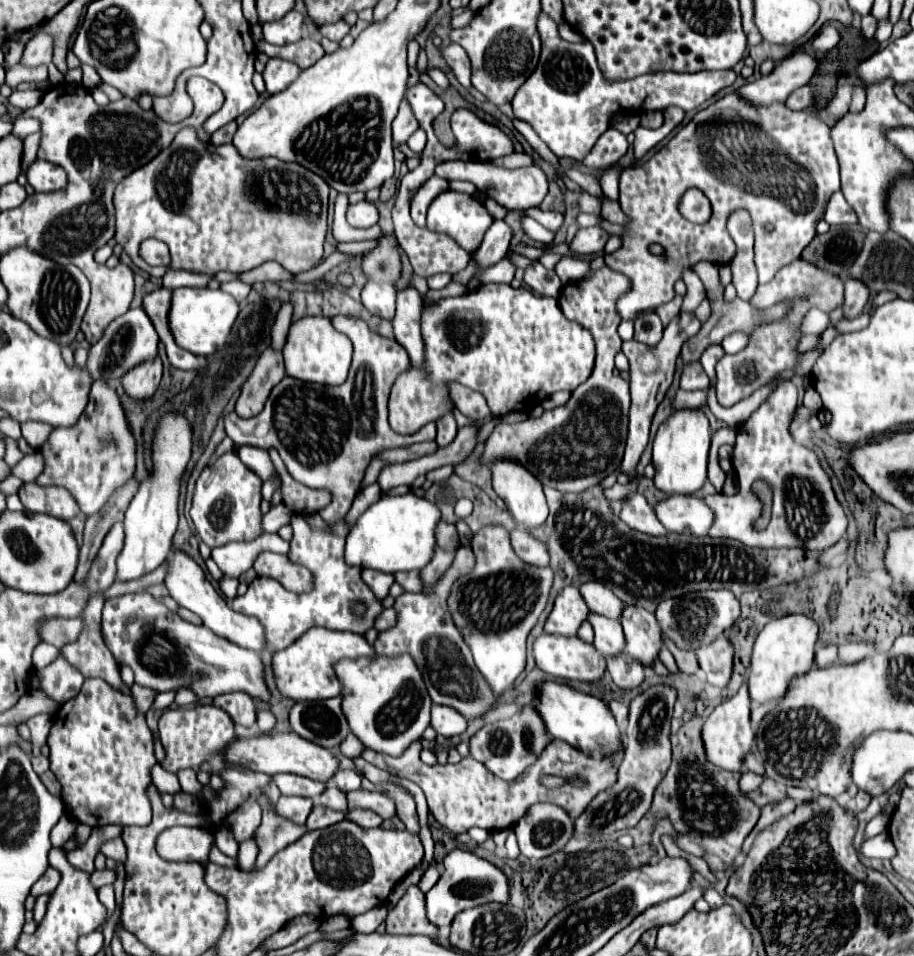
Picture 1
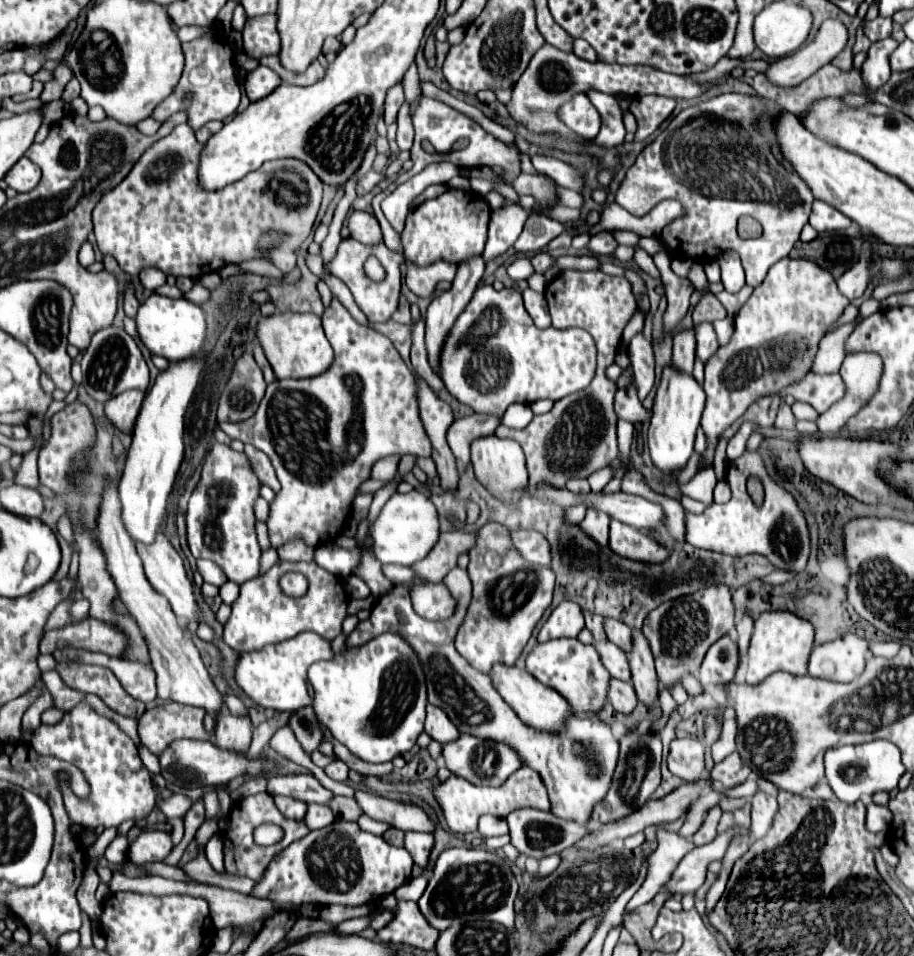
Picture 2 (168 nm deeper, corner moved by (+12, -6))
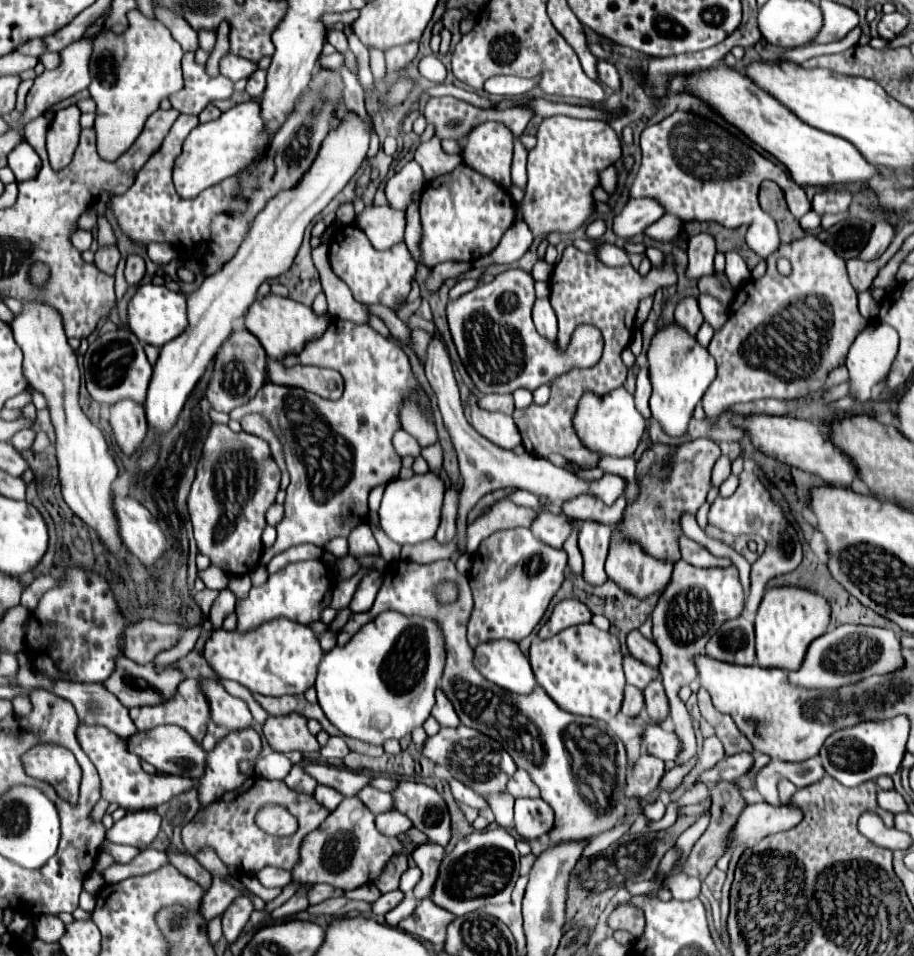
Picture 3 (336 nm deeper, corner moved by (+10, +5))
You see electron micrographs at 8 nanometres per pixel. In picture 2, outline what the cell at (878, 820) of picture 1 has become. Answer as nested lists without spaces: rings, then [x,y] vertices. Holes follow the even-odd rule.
[[[868,804],[866,806],[866,828],[868,832],[882,832],[888,828],[888,822],[892,820],[892,814],[888,812],[888,806]]]

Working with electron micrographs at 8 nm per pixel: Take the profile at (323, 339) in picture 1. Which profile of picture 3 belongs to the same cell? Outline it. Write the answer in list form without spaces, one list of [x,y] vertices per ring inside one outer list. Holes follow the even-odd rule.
[[[270,293],[266,297],[258,297],[250,305],[250,309],[244,317],[244,325],[250,333],[254,333],[258,337],[258,341],[262,343],[262,347],[270,359],[282,359],[288,353],[300,353],[300,349],[306,345],[306,341],[320,337],[326,331],[326,325],[330,325],[330,317],[318,317],[310,307],[296,303],[288,297],[278,297],[278,295]]]

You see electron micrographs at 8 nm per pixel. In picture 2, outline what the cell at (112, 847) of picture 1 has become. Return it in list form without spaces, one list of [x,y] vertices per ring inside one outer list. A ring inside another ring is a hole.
[[[116,836],[116,838],[108,844],[104,858],[106,858],[110,864],[116,864],[116,866],[124,864],[124,862],[128,860],[128,840],[126,840],[126,836]]]

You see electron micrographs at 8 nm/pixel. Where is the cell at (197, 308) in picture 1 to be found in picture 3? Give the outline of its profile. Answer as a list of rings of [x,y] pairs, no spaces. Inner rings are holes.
[[[140,285],[138,291],[134,293],[134,297],[128,303],[128,317],[126,317],[128,329],[142,341],[154,347],[162,347],[168,341],[172,341],[174,337],[178,337],[186,325],[186,301],[182,293],[174,293],[170,289],[166,289],[164,285]]]

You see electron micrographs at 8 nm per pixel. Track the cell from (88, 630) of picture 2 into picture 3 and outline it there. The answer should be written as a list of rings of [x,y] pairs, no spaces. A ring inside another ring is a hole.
[[[142,619],[126,629],[124,655],[138,665],[152,663],[160,651],[174,647],[182,633],[184,625],[180,623],[164,625],[154,619]]]

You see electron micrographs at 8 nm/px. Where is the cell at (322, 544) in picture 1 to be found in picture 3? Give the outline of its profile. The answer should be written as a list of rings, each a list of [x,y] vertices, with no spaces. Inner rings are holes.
[[[298,561],[290,563],[284,571],[268,577],[268,581],[262,587],[252,587],[250,595],[236,603],[236,615],[238,615],[238,631],[248,631],[258,627],[260,623],[286,617],[296,623],[312,623],[320,619],[320,613],[330,605],[334,591],[334,577],[332,571],[320,561]]]

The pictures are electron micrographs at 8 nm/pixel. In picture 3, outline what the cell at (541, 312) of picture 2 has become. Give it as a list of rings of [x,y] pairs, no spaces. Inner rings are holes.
[[[538,299],[534,303],[534,325],[538,329],[538,333],[542,337],[546,337],[548,341],[556,341],[556,331],[558,331],[558,325],[556,325],[556,313],[554,309],[550,307],[548,299]]]

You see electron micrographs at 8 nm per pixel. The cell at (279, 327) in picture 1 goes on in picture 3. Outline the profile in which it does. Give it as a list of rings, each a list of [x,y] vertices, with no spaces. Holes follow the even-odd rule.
[[[270,361],[270,379],[276,385],[302,387],[304,391],[316,393],[330,401],[342,397],[342,375],[334,369],[322,369],[312,365],[296,365],[294,369],[286,369],[278,361]]]

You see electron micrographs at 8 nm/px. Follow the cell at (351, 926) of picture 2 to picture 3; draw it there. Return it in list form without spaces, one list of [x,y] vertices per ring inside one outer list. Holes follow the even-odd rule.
[[[390,891],[390,893],[384,893],[376,903],[374,903],[374,913],[376,915],[386,915],[388,911],[392,911],[400,901],[404,899],[404,893],[402,891]]]

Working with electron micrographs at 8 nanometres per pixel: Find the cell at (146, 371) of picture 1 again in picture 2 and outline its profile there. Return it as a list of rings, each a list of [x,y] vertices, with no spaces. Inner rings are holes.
[[[126,390],[106,402],[106,416],[114,426],[118,426],[122,432],[132,432],[134,420],[140,412],[144,400],[142,390]]]

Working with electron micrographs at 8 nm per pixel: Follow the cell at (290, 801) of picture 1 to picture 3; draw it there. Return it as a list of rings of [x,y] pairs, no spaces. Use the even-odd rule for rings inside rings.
[[[292,765],[292,771],[286,775],[286,785],[290,785],[290,789],[296,789],[296,791],[302,791],[302,793],[308,793],[312,795],[314,789],[316,789],[316,781],[304,771],[302,765]]]

